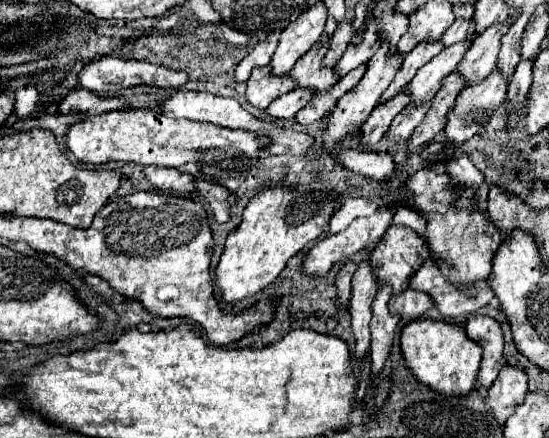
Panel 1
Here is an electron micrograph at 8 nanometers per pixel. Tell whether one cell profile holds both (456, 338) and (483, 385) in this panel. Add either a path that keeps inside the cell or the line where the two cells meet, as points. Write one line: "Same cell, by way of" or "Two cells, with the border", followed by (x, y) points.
Two cells, with the border (463, 324), (468, 338), (477, 342), (483, 350), (481, 367), (477, 377), (477, 387)

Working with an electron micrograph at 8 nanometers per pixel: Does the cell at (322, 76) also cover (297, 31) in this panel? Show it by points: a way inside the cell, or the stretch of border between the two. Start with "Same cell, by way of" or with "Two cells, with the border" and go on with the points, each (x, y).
Two cells, with the border (289, 73), (297, 59), (300, 59), (321, 39)

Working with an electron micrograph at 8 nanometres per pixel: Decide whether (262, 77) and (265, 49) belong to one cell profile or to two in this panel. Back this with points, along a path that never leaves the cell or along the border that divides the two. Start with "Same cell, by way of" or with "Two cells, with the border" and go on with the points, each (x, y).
Two cells, with the border (247, 83), (247, 81), (249, 80), (249, 75), (251, 75), (252, 70), (254, 70), (254, 68), (264, 67), (268, 64), (271, 64)

